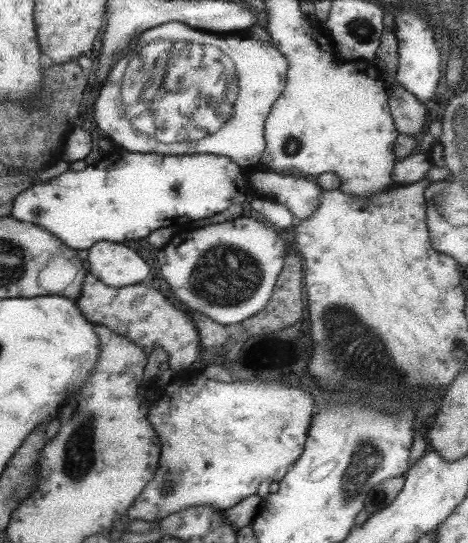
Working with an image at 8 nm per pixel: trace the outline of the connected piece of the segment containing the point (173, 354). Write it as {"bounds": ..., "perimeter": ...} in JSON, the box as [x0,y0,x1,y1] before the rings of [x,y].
{"bounds":[75,272,198,372],"perimeter":[[[88,272],[75,302],[85,318],[94,325],[110,327],[110,330],[143,348],[151,349],[154,345],[162,347],[169,357],[169,368],[175,372],[186,368],[198,358],[198,336],[186,313],[168,304],[158,290],[146,288],[141,282],[112,288],[104,286]]]}

